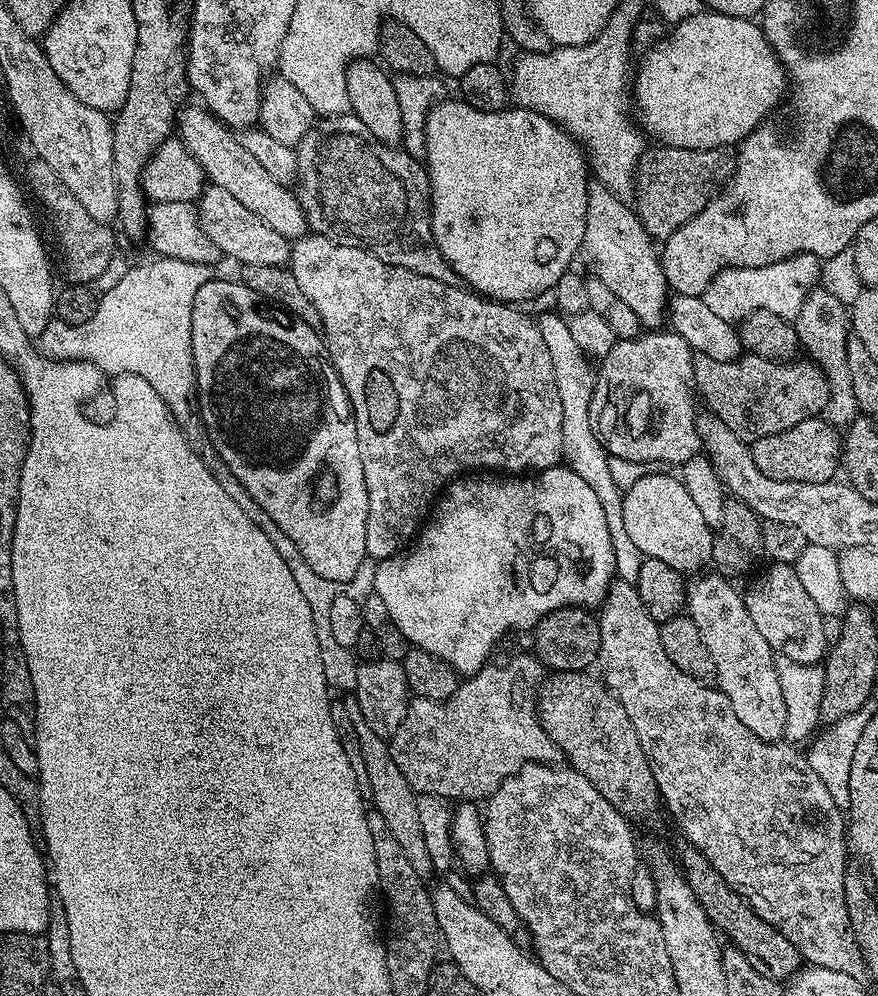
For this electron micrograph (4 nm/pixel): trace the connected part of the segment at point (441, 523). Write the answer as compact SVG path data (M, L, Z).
M567 466L546 468L535 474L464 474L453 479L443 489L442 495L434 505L430 519L415 537L411 548L412 553L409 556L397 554L376 564L375 599L380 599L381 606L388 611L387 619L394 626L398 626L402 634L406 634L413 648L421 648L426 650L426 654L434 654L434 658L442 658L442 662L446 662L458 674L479 672L485 664L489 663L491 656L488 655L491 654L492 647L507 632L524 632L527 628L528 631L535 629L539 620L554 610L559 608L599 609L606 598L608 587L616 576L614 546L610 542L610 530L606 530L606 514L602 511L602 502L598 502L594 490L590 490L590 486L586 486L586 482L582 482L582 478L578 478L578 474L574 474L574 470L570 470Z

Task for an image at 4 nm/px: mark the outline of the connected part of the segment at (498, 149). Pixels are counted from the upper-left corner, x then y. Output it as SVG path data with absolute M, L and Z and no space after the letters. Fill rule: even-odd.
M462 98L455 99L441 99L433 104L428 109L428 121L426 122L426 146L428 147L426 167L432 202L432 233L436 239L436 248L442 254L444 261L456 271L457 277L471 291L489 300L516 306L519 305L519 300L532 300L535 296L542 295L543 292L544 295L551 293L558 278L562 278L562 274L573 267L572 259L574 261L577 259L582 246L582 234L586 230L586 206L588 205L588 185L590 183L589 157L576 137L570 132L565 132L545 113L519 106L509 106L502 109L501 112L487 112L470 106Z

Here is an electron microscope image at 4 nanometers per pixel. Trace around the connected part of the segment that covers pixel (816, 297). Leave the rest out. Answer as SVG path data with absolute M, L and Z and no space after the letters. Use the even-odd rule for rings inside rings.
M817 286L809 292L806 302L802 302L802 310L798 310L794 327L803 351L820 365L828 380L828 406L826 409L828 423L837 426L851 424L858 415L858 409L850 386L850 370L846 364L850 339L849 309L838 298L834 298L834 295L828 293L825 288Z

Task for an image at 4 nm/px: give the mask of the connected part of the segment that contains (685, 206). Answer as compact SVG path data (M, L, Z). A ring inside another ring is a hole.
M667 146L652 147L640 157L636 167L634 211L653 241L663 242L712 201L721 183L721 153L711 148L686 150Z

